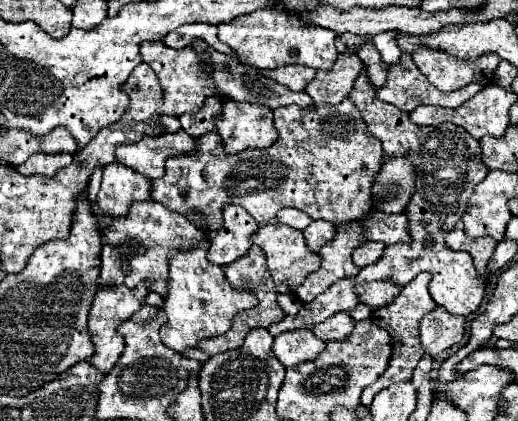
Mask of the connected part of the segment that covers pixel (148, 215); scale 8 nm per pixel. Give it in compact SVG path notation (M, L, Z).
M138 201L132 203L126 217L112 217L112 223L102 229L102 241L106 245L118 247L120 257L128 261L130 271L124 279L124 285L136 287L144 279L152 279L150 289L156 293L166 293L168 277L168 253L170 249L190 249L198 245L204 235L184 217L178 215L156 201Z

